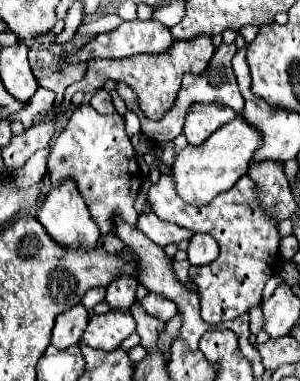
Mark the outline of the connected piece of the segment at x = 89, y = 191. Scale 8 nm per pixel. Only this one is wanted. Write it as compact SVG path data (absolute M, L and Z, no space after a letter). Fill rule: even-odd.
M81 104L79 108L75 108L65 130L53 142L49 156L51 186L59 186L65 180L73 180L91 212L91 218L99 224L103 236L113 232L111 220L115 216L121 216L127 224L135 226L139 214L135 212L133 202L139 194L141 184L137 170L137 158L125 132L123 116L103 116L95 112L89 104Z

